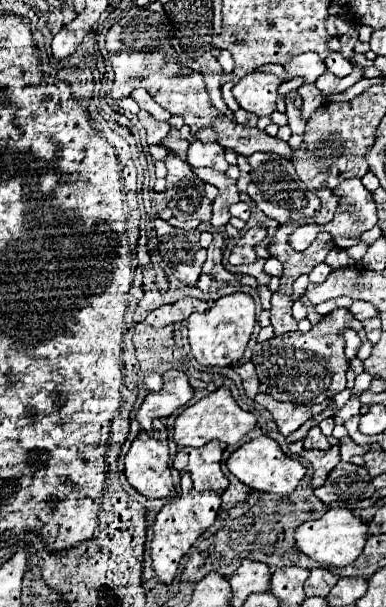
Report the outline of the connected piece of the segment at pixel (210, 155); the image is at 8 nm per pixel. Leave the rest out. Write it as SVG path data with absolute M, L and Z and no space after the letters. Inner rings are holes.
M199 140L191 142L191 146L189 146L187 164L193 166L193 168L207 166L207 168L215 168L219 172L225 172L229 168L229 164L225 160L225 150L223 150L221 144L217 144L217 142L203 144Z

